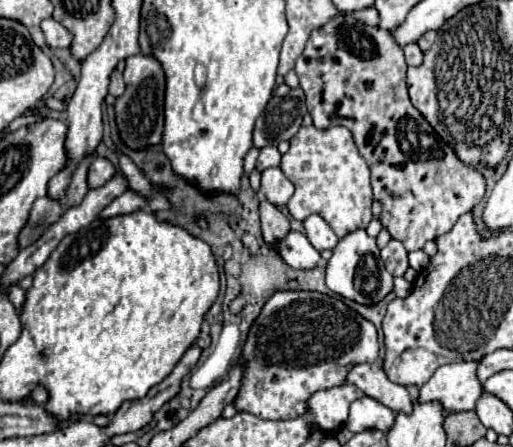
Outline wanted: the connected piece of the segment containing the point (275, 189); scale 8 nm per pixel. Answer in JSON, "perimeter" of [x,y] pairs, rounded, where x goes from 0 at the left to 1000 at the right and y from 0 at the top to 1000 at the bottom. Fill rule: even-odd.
{"perimeter":[[[546,374],[515,378],[511,383],[511,409],[507,432],[530,454],[530,459],[558,459],[561,445],[573,432],[573,414],[558,400],[558,391],[546,383]]]}

